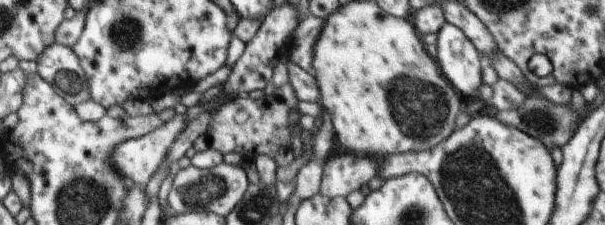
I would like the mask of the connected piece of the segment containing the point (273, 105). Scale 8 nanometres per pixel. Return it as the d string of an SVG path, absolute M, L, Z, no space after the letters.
M289 82L276 88L274 94L265 94L264 98L258 100L253 100L250 96L237 96L217 108L209 129L201 137L198 137L193 146L197 152L213 148L222 154L230 151L239 153L247 162L253 162L258 155L275 159L281 147L288 145L291 148L289 111L296 109L301 116L297 108L298 103L299 99Z

